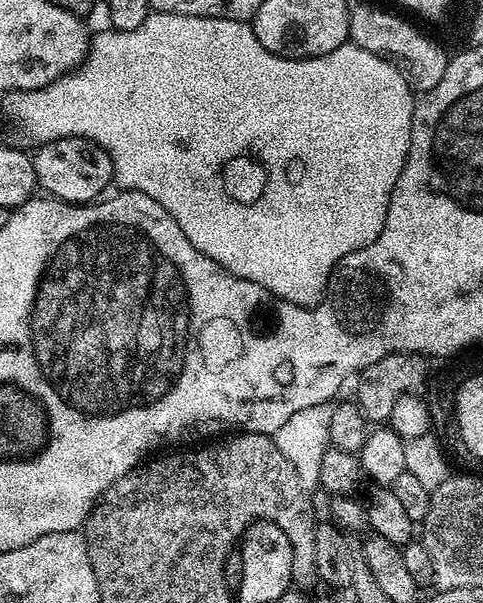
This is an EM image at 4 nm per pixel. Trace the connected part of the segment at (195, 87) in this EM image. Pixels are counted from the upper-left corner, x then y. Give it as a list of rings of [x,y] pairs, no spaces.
[[[153,11],[146,22],[138,26],[138,30],[107,31],[91,37],[86,55],[75,70],[44,88],[12,90],[3,97],[4,116],[12,123],[17,138],[31,146],[49,144],[63,136],[92,140],[108,153],[115,183],[120,183],[121,189],[144,192],[154,198],[154,202],[158,202],[158,206],[162,206],[162,210],[166,210],[166,214],[182,226],[182,234],[190,238],[190,246],[206,254],[206,258],[216,260],[225,272],[262,286],[279,300],[301,306],[315,305],[323,297],[336,264],[342,258],[370,246],[384,228],[388,203],[410,146],[414,92],[403,71],[393,61],[375,56],[370,50],[351,42],[325,56],[311,56],[309,60],[276,56],[266,50],[262,42],[258,42],[251,23],[242,20]]]

